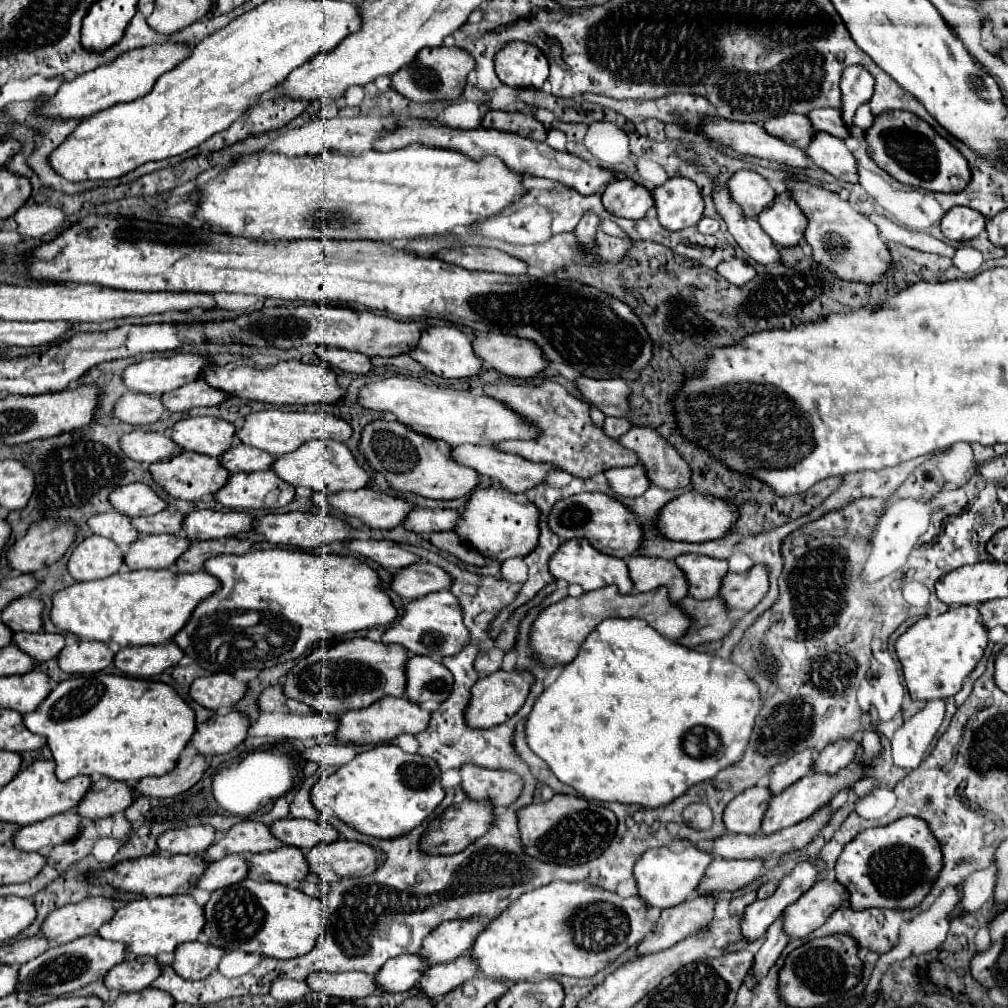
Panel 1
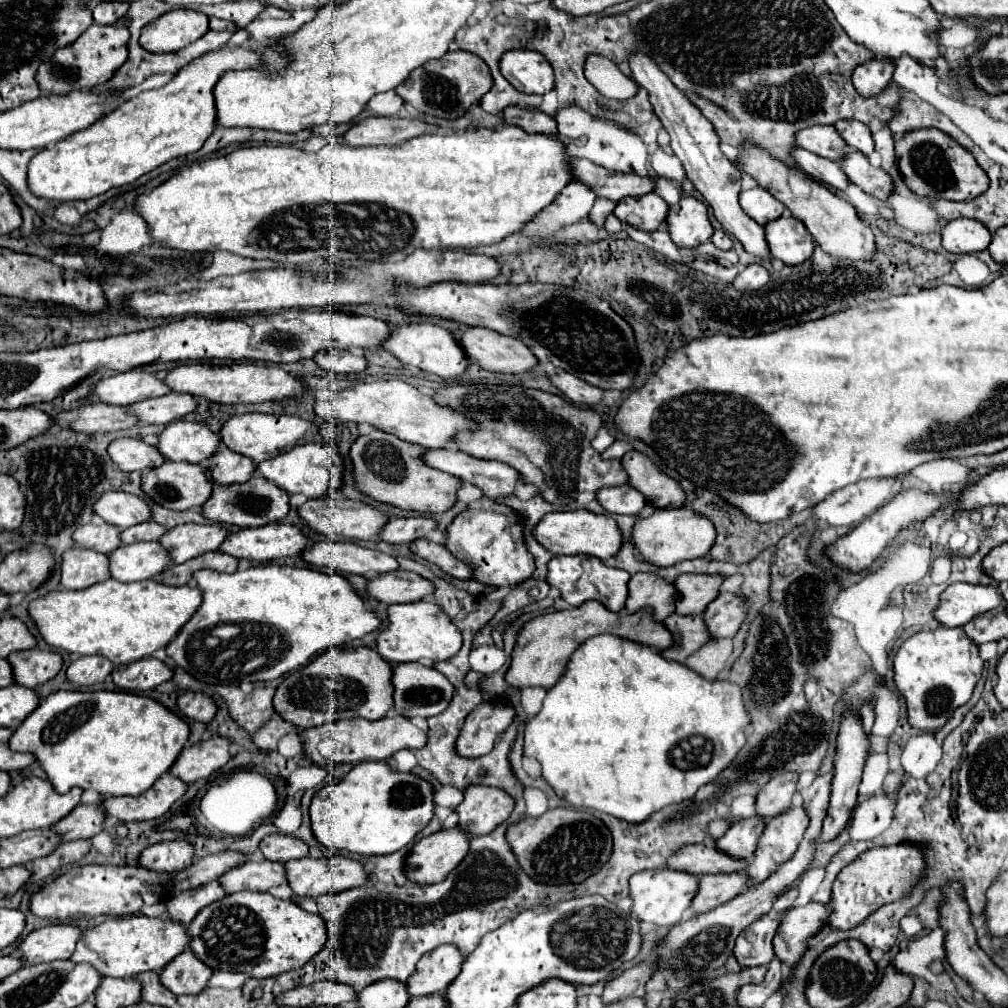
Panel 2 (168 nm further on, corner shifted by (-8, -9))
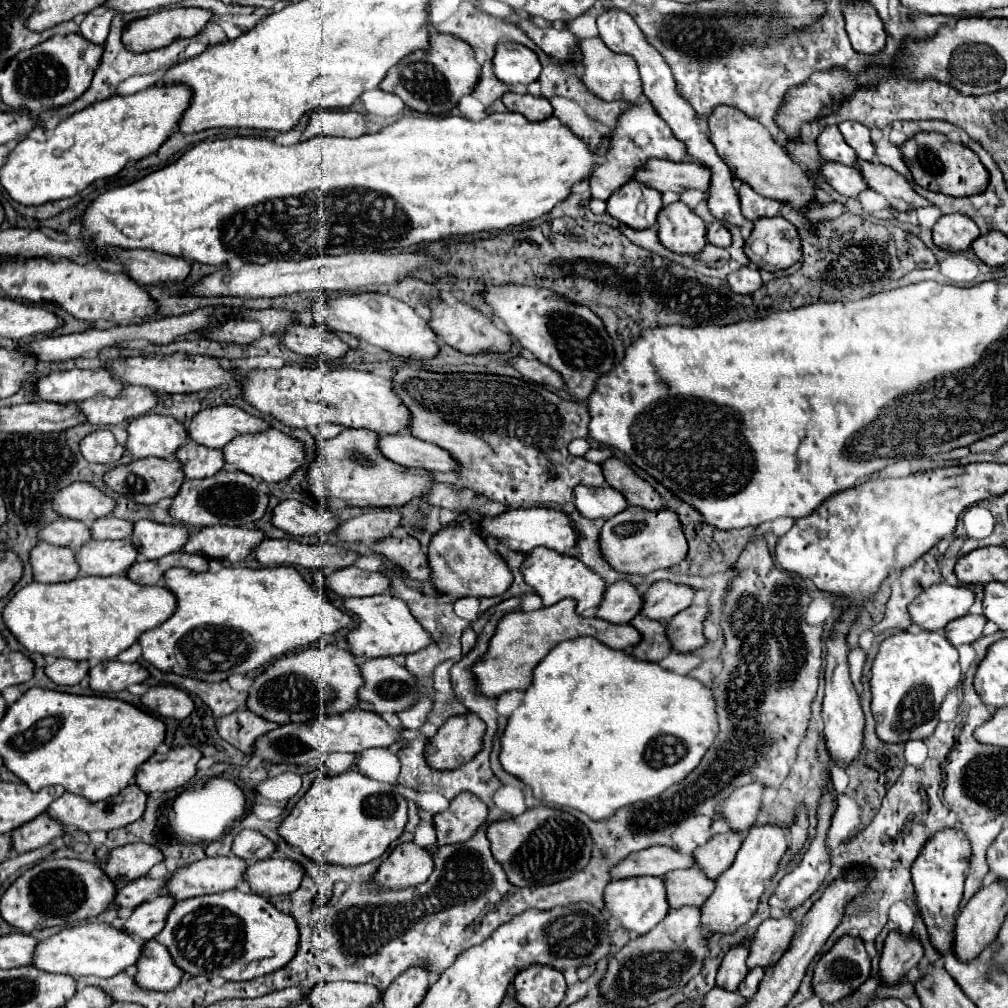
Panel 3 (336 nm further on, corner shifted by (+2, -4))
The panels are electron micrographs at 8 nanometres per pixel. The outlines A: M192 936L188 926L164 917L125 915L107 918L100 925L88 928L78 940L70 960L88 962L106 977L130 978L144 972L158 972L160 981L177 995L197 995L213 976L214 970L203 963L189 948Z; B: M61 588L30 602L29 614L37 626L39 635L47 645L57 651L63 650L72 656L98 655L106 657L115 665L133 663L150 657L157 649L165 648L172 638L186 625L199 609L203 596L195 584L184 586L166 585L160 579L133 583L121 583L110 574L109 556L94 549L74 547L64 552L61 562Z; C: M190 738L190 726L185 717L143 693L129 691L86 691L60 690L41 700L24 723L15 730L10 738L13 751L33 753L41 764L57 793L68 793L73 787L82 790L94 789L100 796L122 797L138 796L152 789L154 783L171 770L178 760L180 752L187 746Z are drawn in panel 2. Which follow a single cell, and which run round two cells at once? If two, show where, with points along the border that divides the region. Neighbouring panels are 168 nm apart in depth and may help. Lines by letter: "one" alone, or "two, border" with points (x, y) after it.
A: two, border (188, 948), (180, 952), (159, 973)
B: two, border (111, 578), (96, 582), (85, 588), (67, 589), (61, 587)
C: one

